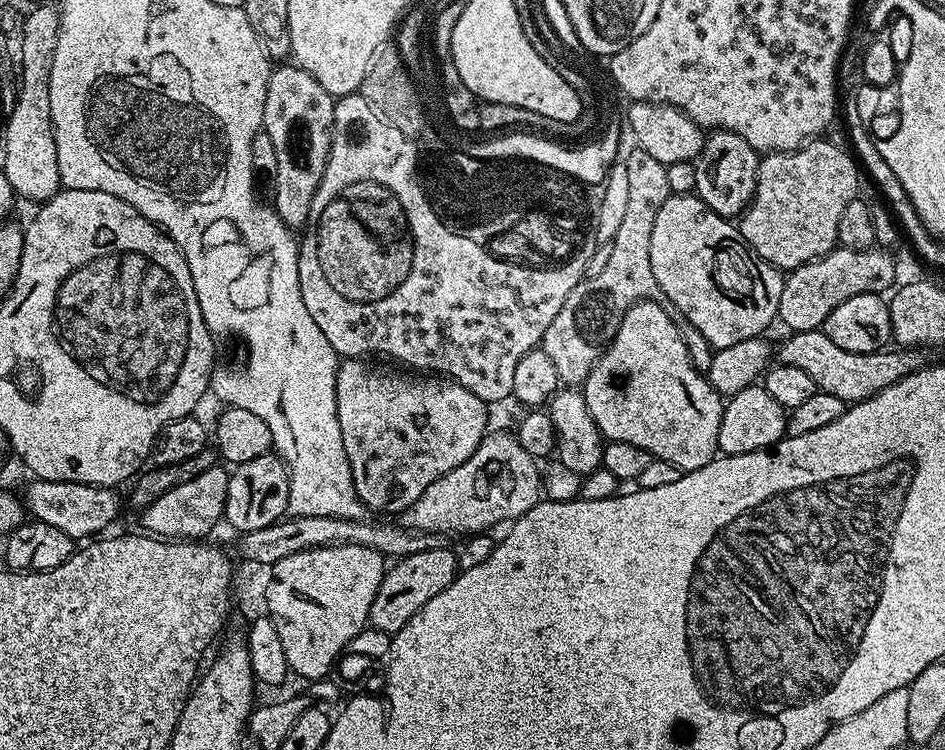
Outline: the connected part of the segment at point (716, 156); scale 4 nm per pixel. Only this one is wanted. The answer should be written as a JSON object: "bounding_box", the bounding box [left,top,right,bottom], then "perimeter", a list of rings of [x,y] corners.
{"bounding_box":[694,130,761,218],"perimeter":[[[712,130],[704,137],[704,145],[694,163],[696,166],[696,191],[710,210],[725,218],[739,218],[748,209],[752,195],[758,182],[758,166],[761,153],[755,152],[746,142],[746,138],[738,138],[730,130]]]}

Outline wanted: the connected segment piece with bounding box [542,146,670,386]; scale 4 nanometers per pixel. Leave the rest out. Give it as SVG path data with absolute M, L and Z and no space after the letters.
M632 146L624 164L622 160L622 171L626 174L626 182L630 182L630 187L626 197L626 214L622 217L622 223L618 225L618 234L614 234L607 249L609 252L603 257L601 270L593 277L584 276L578 286L570 290L570 298L566 298L562 310L558 310L554 322L550 322L542 341L544 352L549 355L550 362L554 362L554 370L558 370L561 385L583 385L584 379L596 364L596 359L604 353L608 343L614 338L625 314L640 300L661 299L662 293L650 266L650 234L654 231L654 218L658 218L658 210L662 210L670 195L670 182L666 182L667 169L667 164L658 162L658 158L646 154L646 150L639 146Z

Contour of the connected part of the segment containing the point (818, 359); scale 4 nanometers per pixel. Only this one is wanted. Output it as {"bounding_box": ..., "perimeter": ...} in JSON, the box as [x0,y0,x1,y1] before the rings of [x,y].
{"bounding_box":[778,330,921,402],"perimeter":[[[822,330],[815,332],[794,332],[787,337],[781,348],[778,348],[779,363],[798,366],[798,370],[806,370],[810,378],[814,378],[817,389],[826,394],[834,394],[846,402],[865,400],[881,392],[886,386],[898,382],[902,377],[910,375],[921,367],[920,352],[916,350],[881,350],[854,354],[850,350],[842,350],[842,346],[830,342]]]}

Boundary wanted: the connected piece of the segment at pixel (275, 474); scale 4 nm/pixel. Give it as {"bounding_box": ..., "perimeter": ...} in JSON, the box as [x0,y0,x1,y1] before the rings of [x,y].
{"bounding_box":[224,454,289,534],"perimeter":[[[269,454],[253,458],[245,464],[237,464],[228,477],[224,520],[230,527],[237,528],[237,533],[240,534],[262,530],[262,526],[270,526],[285,515],[286,493],[289,490],[288,468],[279,456]]]}

